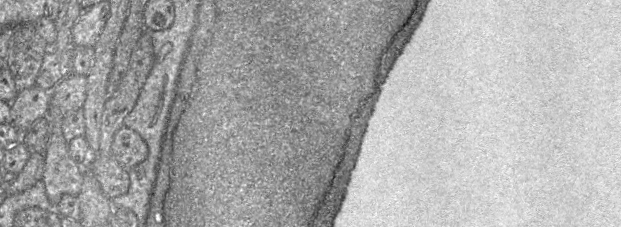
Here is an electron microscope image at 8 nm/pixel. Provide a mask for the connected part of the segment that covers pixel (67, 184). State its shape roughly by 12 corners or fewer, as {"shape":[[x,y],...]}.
{"shape":[[50,106],[43,181],[55,205],[78,195],[85,165],[75,162],[62,132],[64,115]]}

